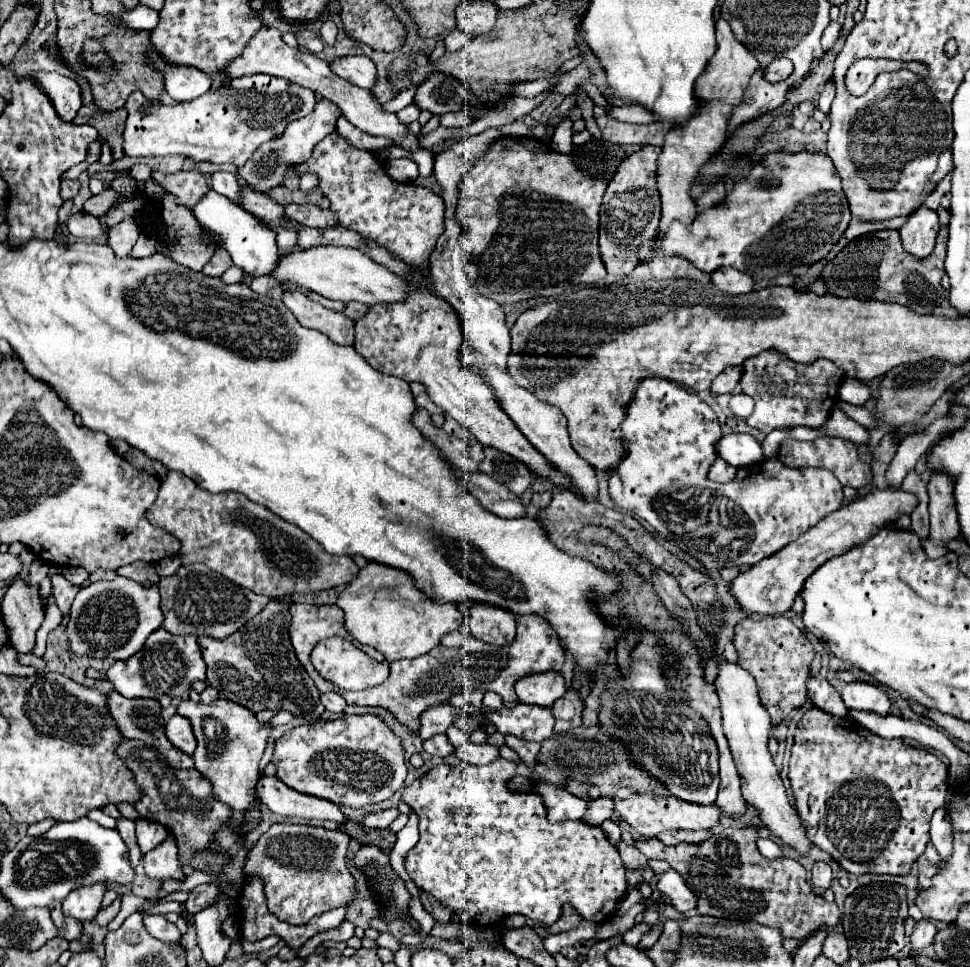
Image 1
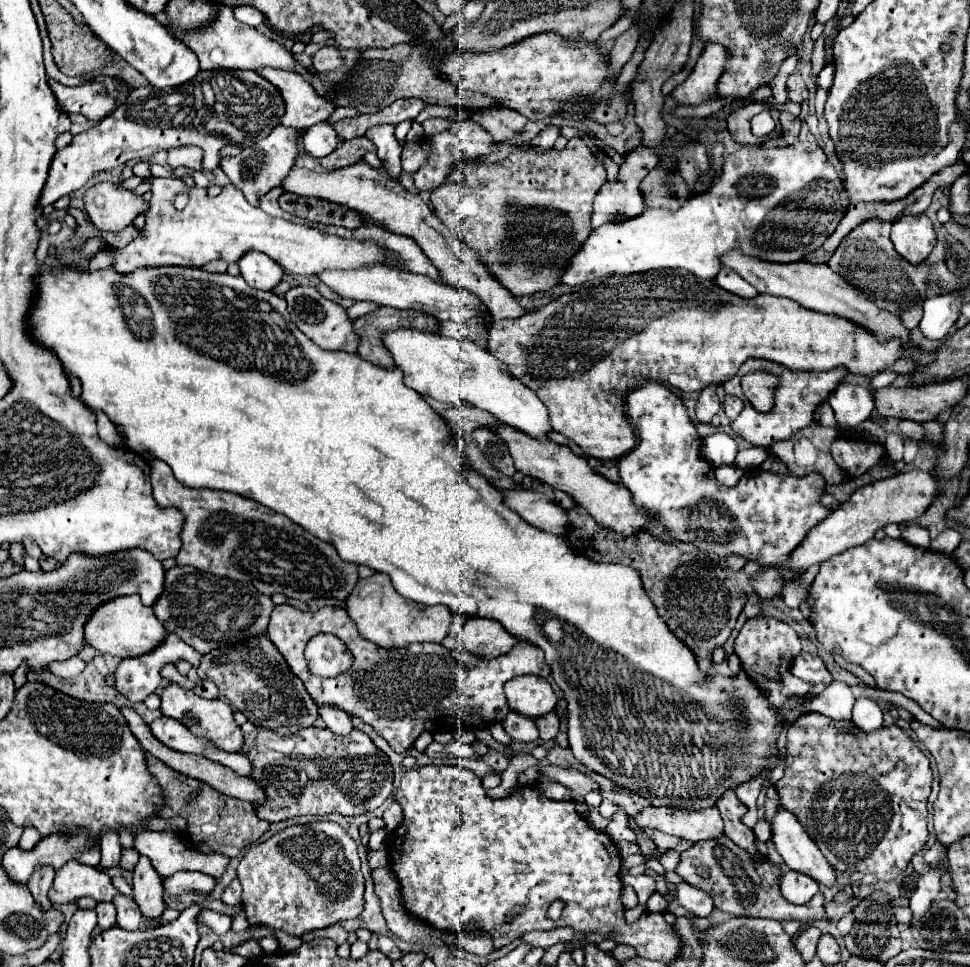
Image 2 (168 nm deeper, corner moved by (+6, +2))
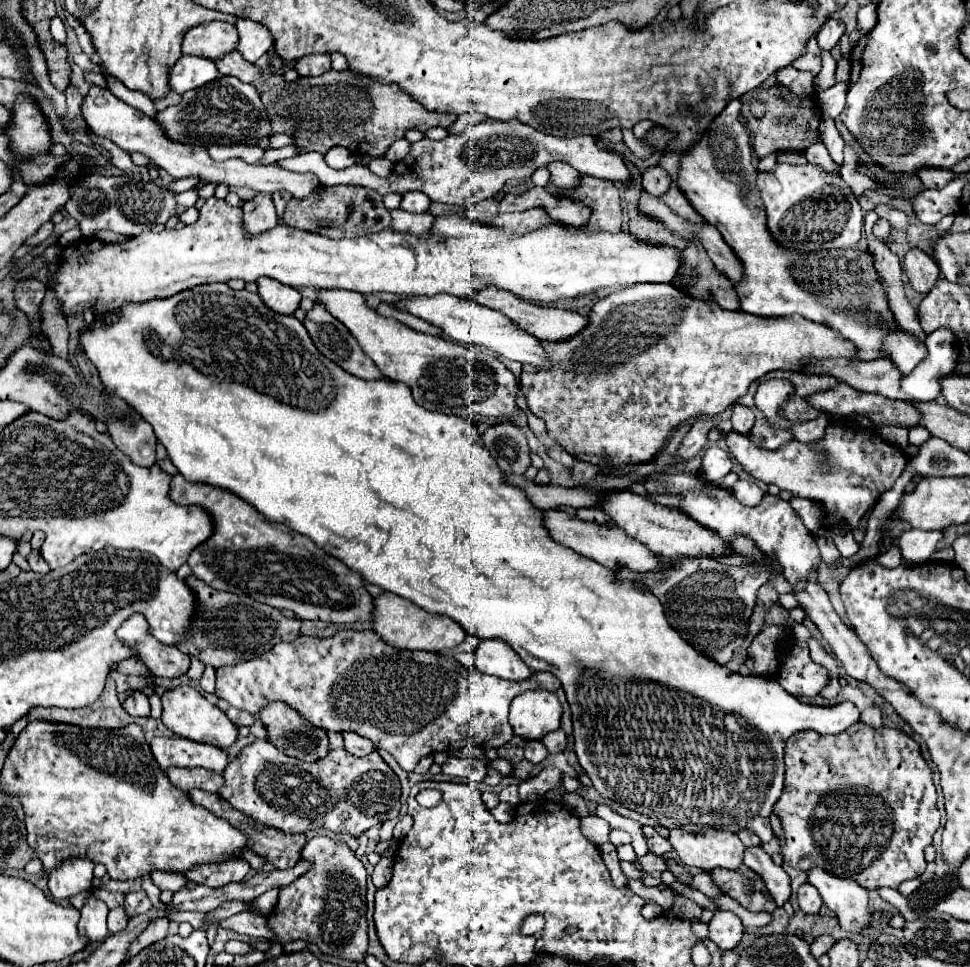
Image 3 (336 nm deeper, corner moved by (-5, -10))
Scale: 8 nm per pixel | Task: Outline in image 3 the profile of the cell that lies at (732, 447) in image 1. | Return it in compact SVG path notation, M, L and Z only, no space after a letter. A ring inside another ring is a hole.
M711 446L705 450L705 456L703 456L703 462L701 462L701 468L699 468L699 476L703 476L707 482L715 482L715 480L721 480L723 476L727 476L731 472L731 458L725 450L717 448L717 446Z

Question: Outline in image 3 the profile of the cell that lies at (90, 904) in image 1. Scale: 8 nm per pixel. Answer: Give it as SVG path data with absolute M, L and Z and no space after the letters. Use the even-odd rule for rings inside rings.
M85 856L63 860L59 868L49 872L49 890L57 900L71 898L73 894L91 890L93 880L93 862Z

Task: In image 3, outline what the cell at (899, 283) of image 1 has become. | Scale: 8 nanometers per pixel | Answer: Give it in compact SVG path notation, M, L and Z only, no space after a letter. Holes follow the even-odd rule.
M879 218L879 220L875 222L875 226L873 226L873 234L875 234L881 242L885 242L885 240L889 240L889 232L891 232L889 222L887 222L885 218Z

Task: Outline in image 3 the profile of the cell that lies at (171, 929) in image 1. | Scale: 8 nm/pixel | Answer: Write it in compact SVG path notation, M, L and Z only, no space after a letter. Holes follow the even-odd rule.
M139 890L139 892L131 892L125 896L125 910L129 916L137 916L141 912L147 912L151 908L151 900L147 896L145 890Z

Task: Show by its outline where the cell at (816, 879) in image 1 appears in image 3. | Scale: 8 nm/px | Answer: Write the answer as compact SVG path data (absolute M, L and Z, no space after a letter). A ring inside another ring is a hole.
M803 884L797 892L797 900L799 900L799 908L805 912L805 914L819 914L819 908L823 906L823 900L817 892L815 886L811 884Z

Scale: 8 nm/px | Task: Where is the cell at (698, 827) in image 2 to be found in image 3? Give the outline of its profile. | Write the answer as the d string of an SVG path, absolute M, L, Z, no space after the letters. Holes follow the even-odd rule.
M681 828L669 832L669 842L685 866L695 866L705 872L715 868L735 870L743 864L745 844L737 834L727 830L707 830L701 834L689 834Z

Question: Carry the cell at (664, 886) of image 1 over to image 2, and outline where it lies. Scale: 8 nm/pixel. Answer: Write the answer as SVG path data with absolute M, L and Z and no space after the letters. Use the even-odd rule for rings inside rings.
M686 882L674 884L674 890L676 890L674 898L676 898L678 904L680 904L682 908L686 908L688 912L704 918L704 916L708 916L708 914L714 910L712 898L710 898L704 890L692 888L692 886L686 884Z

